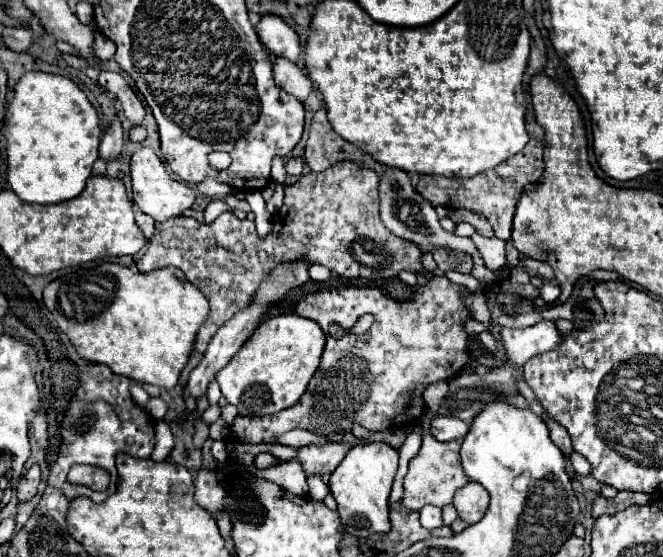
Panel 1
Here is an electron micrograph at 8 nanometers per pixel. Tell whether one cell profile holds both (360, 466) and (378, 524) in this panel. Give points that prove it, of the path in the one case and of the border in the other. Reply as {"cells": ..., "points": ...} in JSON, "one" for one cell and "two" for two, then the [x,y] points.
{"cells":"one","points":[[373,508]]}

